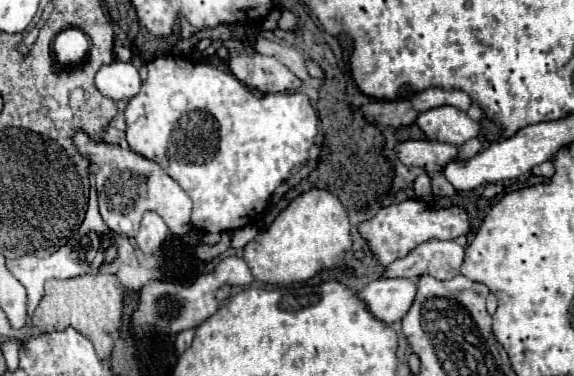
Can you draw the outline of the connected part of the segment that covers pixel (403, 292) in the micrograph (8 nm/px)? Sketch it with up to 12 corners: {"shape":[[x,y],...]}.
{"shape":[[375,279],[359,299],[391,325],[411,307],[415,283]]}

